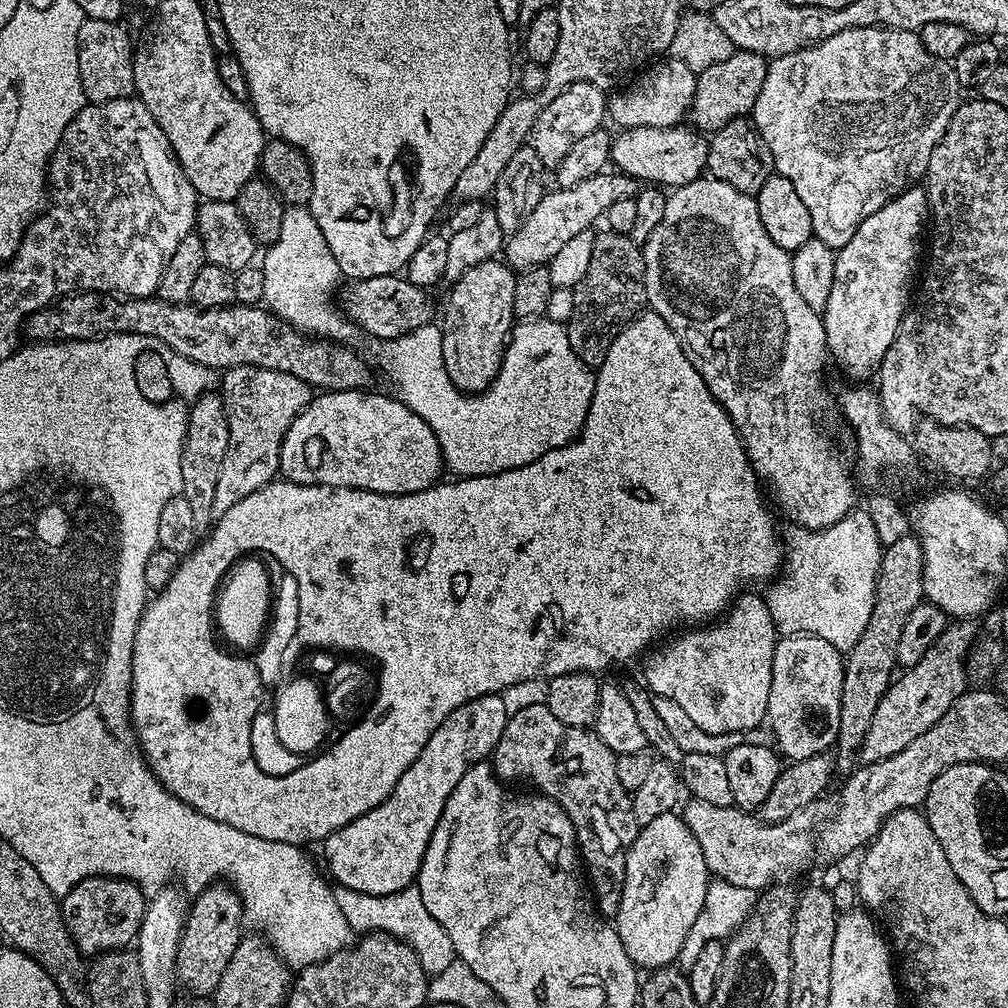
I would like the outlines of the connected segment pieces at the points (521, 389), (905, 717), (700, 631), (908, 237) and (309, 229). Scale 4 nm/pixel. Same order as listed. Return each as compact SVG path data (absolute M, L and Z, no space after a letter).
M541 318L539 320L525 320L517 323L512 329L510 343L505 347L504 360L500 363L498 374L494 378L494 382L488 385L483 392L479 394L465 394L457 390L454 382L450 382L450 378L446 374L446 366L442 362L442 338L444 337L441 325L436 322L429 322L416 329L415 332L400 336L397 340L387 341L383 345L384 356L388 359L388 372L392 375L394 383L400 387L398 391L399 399L403 400L404 405L410 410L414 410L414 414L418 414L418 418L422 418L430 426L430 430L434 430L434 434L438 438L440 452L444 456L444 468L452 471L451 475L456 478L466 476L493 476L499 472L506 470L514 470L518 466L526 466L530 462L534 462L538 458L542 458L542 454L546 454L555 448L561 448L572 443L577 436L580 435L584 423L586 422L586 414L590 410L590 402L594 394L594 386L596 385L596 373L589 365L583 364L578 358L578 354L574 354L574 350L570 346L570 338L568 330L564 324L555 324L553 320Z
M957 619L949 623L939 638L936 647L926 650L926 654L916 664L907 669L905 676L897 675L888 685L874 718L870 718L870 730L860 747L858 757L861 765L877 764L882 758L890 758L900 750L906 750L918 734L926 734L956 699L964 695L968 684L968 672L964 669L964 659L976 640L975 623L971 619Z
M741 594L732 601L723 618L707 626L689 627L672 638L665 648L657 647L649 651L643 661L645 664L642 680L653 697L661 696L678 702L678 706L686 710L688 717L708 734L745 733L765 723L778 633L768 609L768 601L763 595Z
M913 186L898 194L882 210L874 210L862 226L836 252L834 266L834 286L830 288L830 302L826 302L826 310L822 314L828 351L833 361L844 367L844 372L852 382L868 382L880 371L882 358L886 358L886 350L896 340L898 326L904 320L904 313L909 311L908 287L912 284L912 271L916 268L916 255L920 252L920 239L925 239L926 225L930 220L928 194L923 187Z
M306 206L285 207L282 230L278 230L278 238L267 245L265 252L268 253L262 261L266 278L263 303L281 320L295 321L296 312L312 316L302 328L313 337L348 342L354 333L353 325L345 322L339 311L328 309L328 292L335 293L342 280L340 267L334 262L334 254L330 254L330 246L326 246L326 238L322 238L322 230L318 230L312 211Z

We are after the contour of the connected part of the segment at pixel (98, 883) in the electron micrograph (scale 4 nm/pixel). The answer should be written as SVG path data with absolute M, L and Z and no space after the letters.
M91 876L78 882L60 900L60 912L70 930L70 938L74 938L78 950L88 958L127 949L140 933L145 907L143 890L121 876Z

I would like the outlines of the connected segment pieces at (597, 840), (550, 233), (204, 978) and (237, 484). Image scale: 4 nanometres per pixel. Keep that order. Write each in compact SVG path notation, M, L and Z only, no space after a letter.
M547 703L528 704L511 713L506 722L506 730L502 730L502 738L498 738L498 746L490 757L492 771L501 782L508 780L525 780L533 784L535 791L542 796L548 796L558 806L562 806L564 813L576 831L576 843L582 864L588 867L586 880L592 883L591 895L594 897L594 907L605 918L615 917L622 902L622 886L626 876L626 858L623 853L627 850L636 837L638 825L632 809L632 797L618 782L616 769L617 753L602 742L595 731L578 726L566 726L566 722L558 722L554 714L550 714Z
M608 175L586 178L586 182L578 182L569 188L556 186L553 187L553 192L552 189L545 191L538 206L534 206L530 213L530 218L526 218L526 222L522 222L522 226L518 226L518 230L507 237L502 256L508 267L521 273L528 268L546 266L554 258L554 254L558 254L558 250L562 250L562 246L570 242L570 238L589 231L593 227L592 223L596 219L600 220L619 199L635 197L638 184L631 176Z
M223 882L204 888L193 900L196 901L191 901L178 946L176 982L183 991L184 988L188 991L185 993L193 997L208 998L215 993L218 982L222 982L222 974L226 974L226 966L230 958L234 958L234 950L238 950L240 945L244 902L235 888L229 888Z
M234 366L223 373L224 409L230 426L230 442L222 470L218 477L218 490L214 497L214 510L223 514L242 498L254 494L277 479L280 470L282 442L286 430L298 414L314 399L314 389L302 378L258 366Z

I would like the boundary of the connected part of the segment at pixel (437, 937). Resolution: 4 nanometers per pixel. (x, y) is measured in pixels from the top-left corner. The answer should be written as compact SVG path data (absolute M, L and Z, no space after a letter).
M337 887L335 893L338 910L342 910L342 918L350 922L353 933L387 932L389 936L403 940L414 950L422 970L428 973L429 977L441 974L452 960L457 959L456 951L446 930L442 930L442 926L434 922L434 914L426 910L426 902L422 902L419 887L403 888L385 896L362 894L358 890L341 887Z

